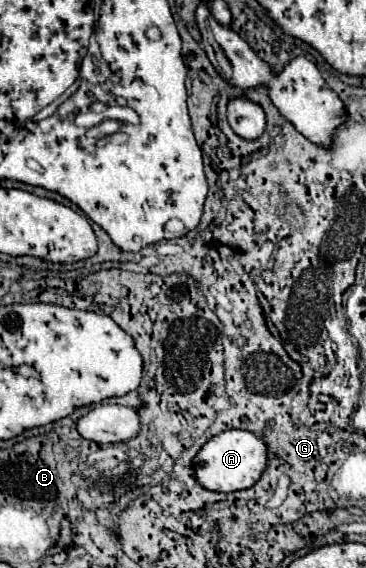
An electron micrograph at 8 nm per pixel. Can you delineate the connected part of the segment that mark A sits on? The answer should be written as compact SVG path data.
M225 430L209 438L193 458L195 480L211 492L235 492L251 488L267 466L267 446L247 430Z

